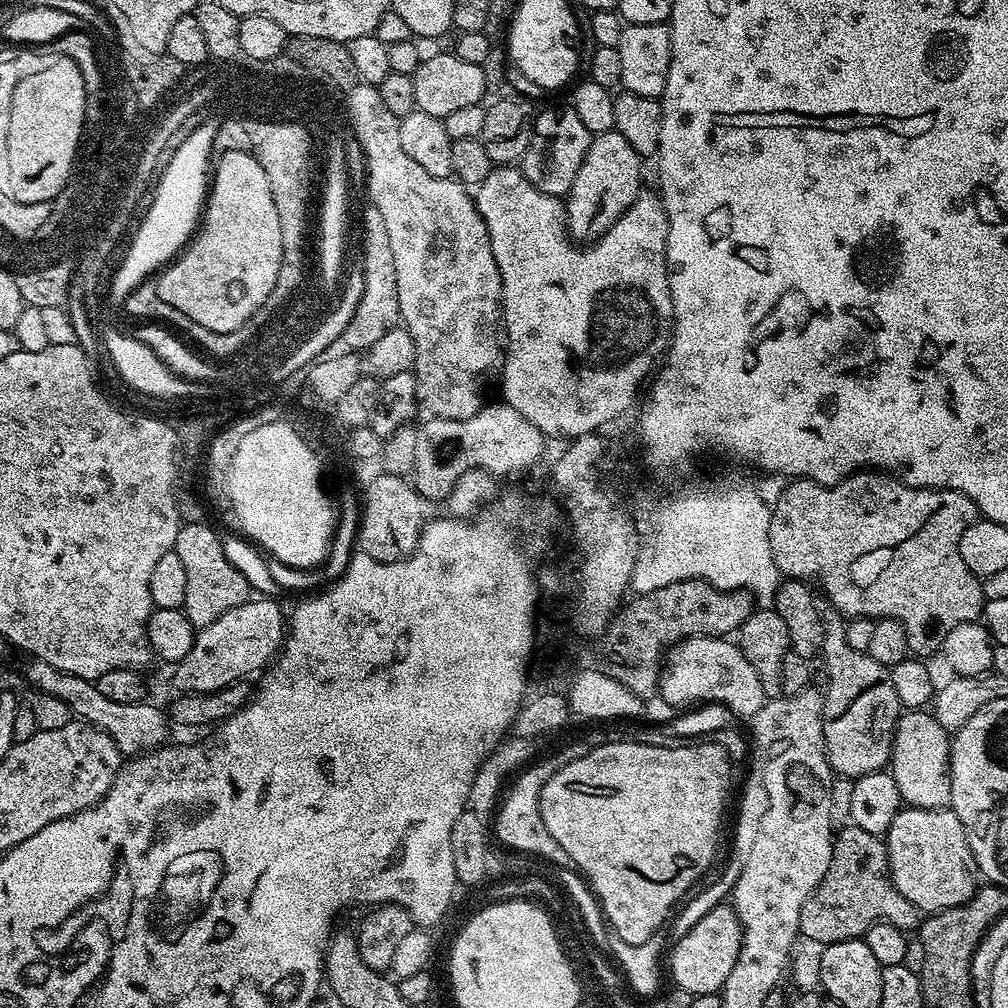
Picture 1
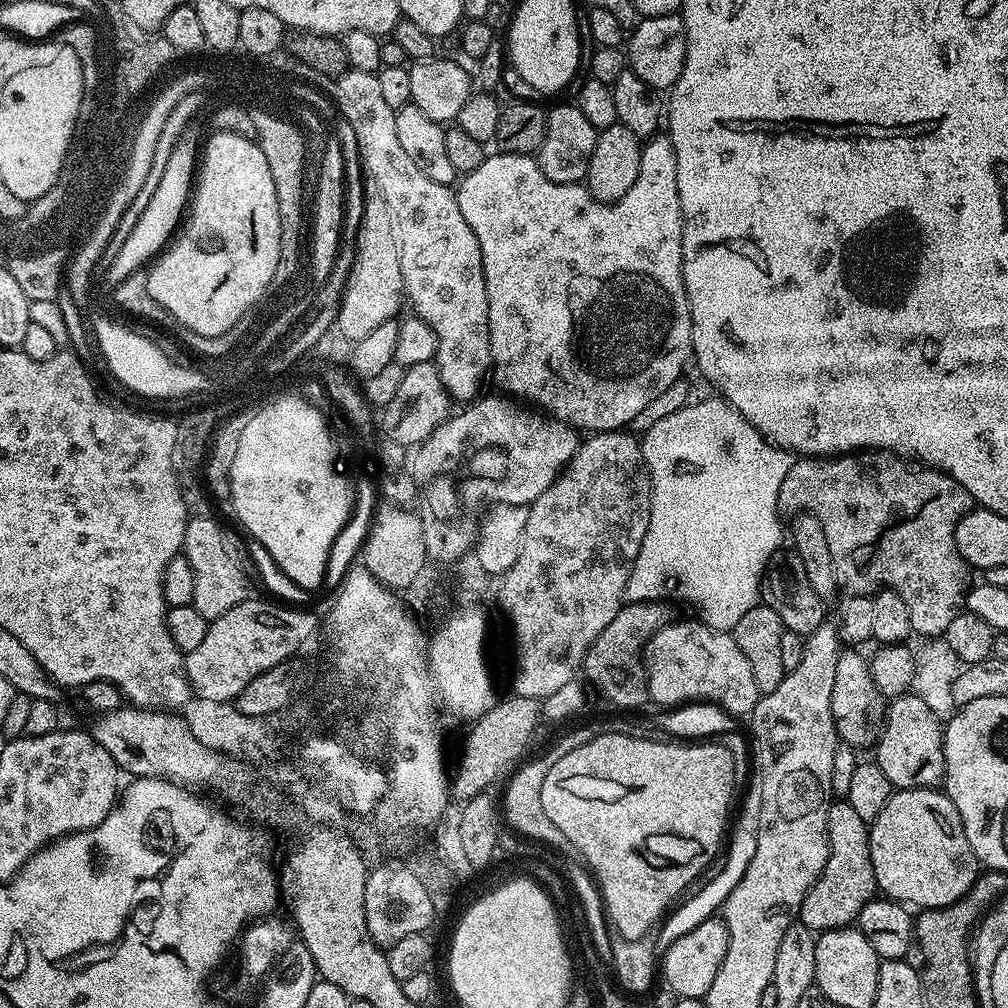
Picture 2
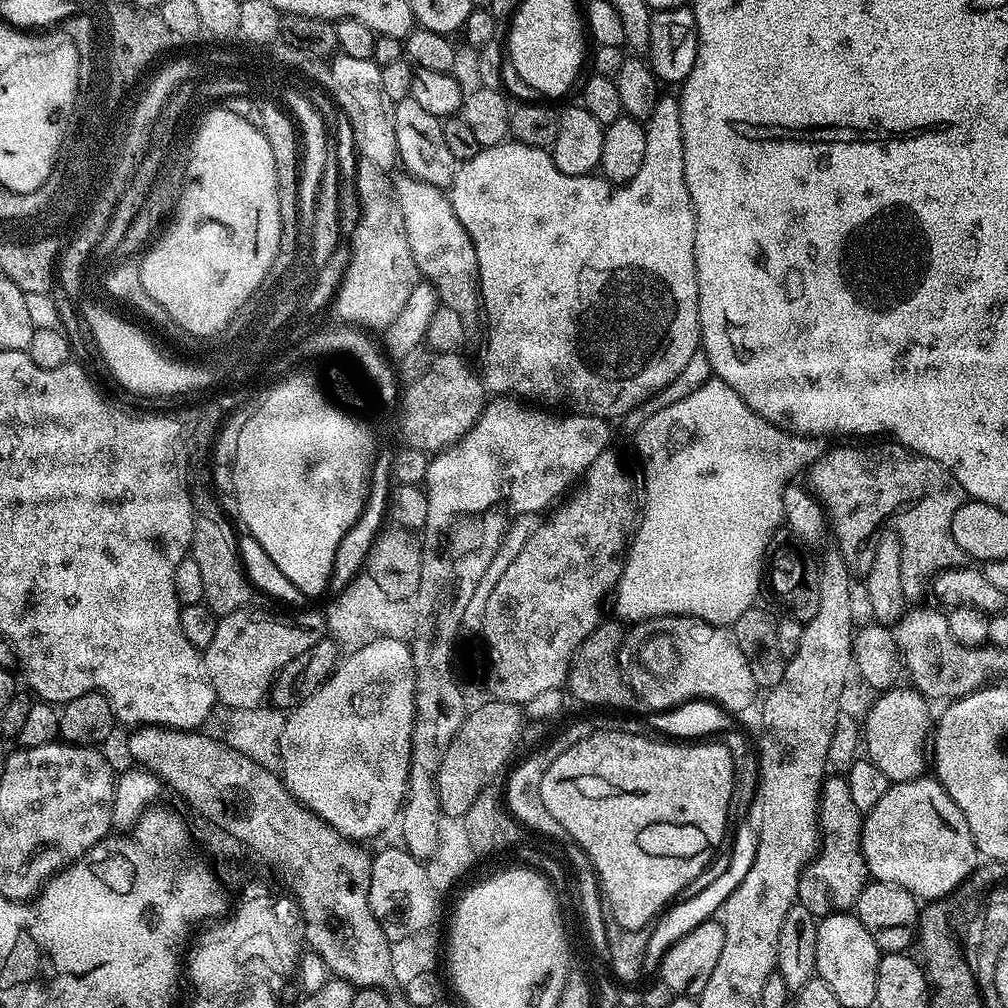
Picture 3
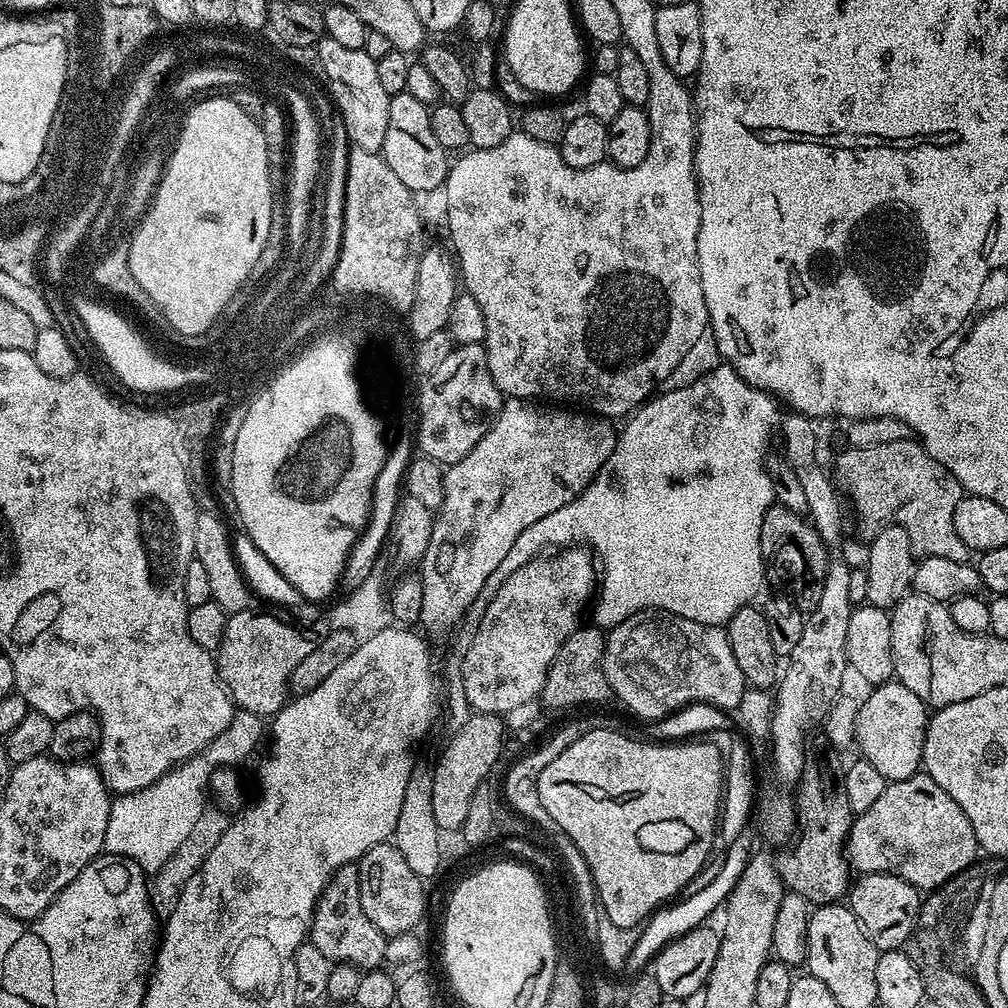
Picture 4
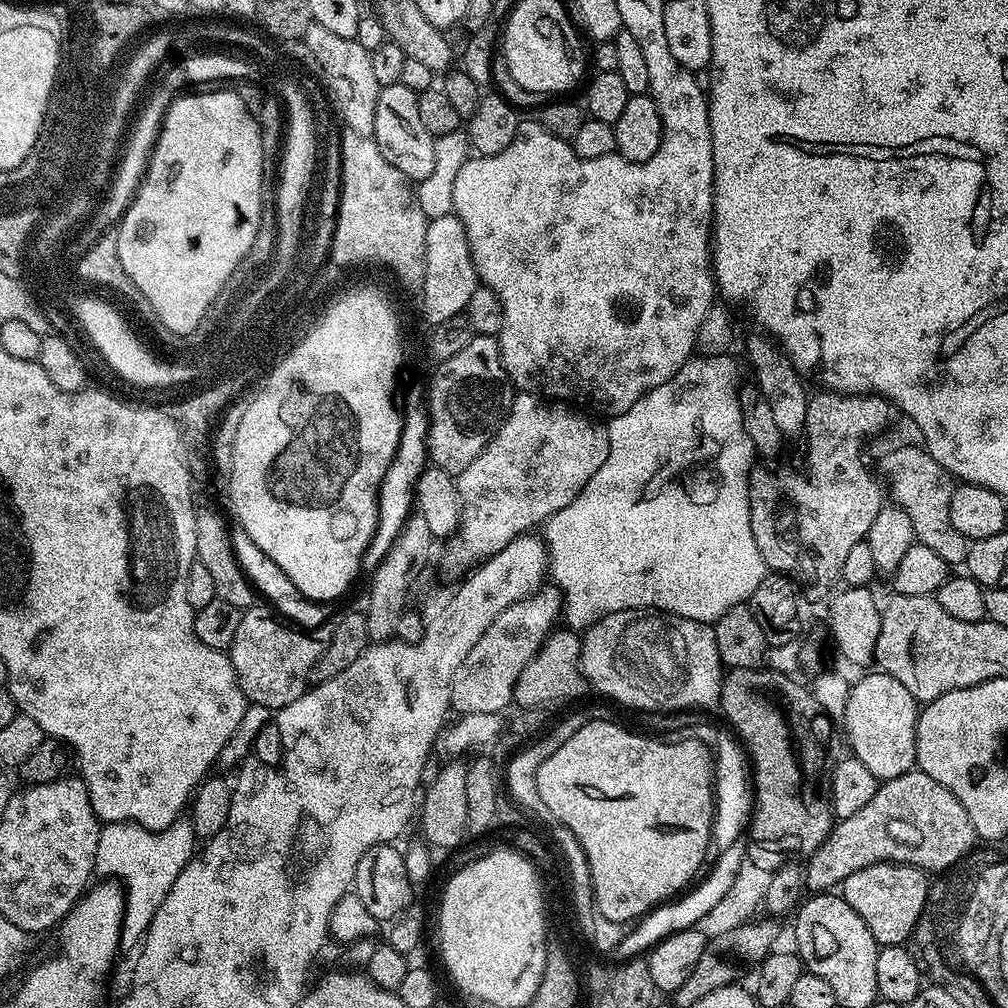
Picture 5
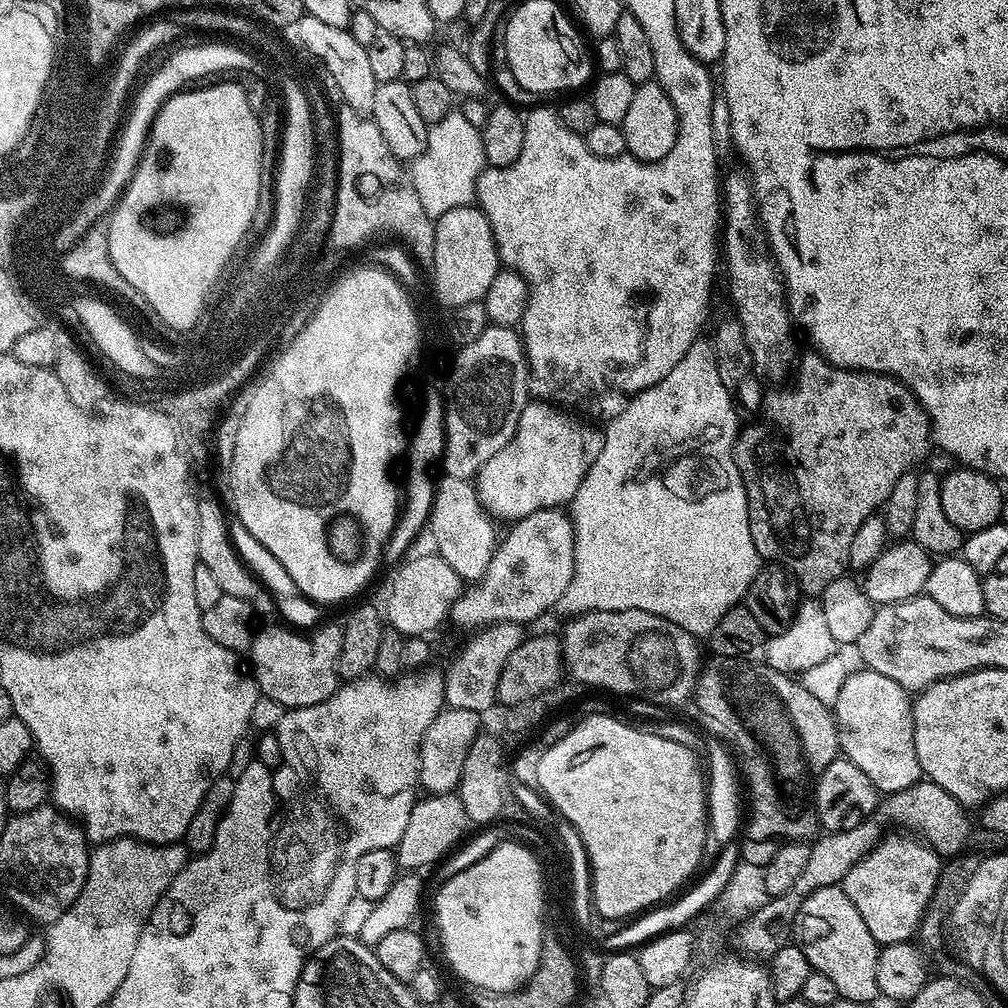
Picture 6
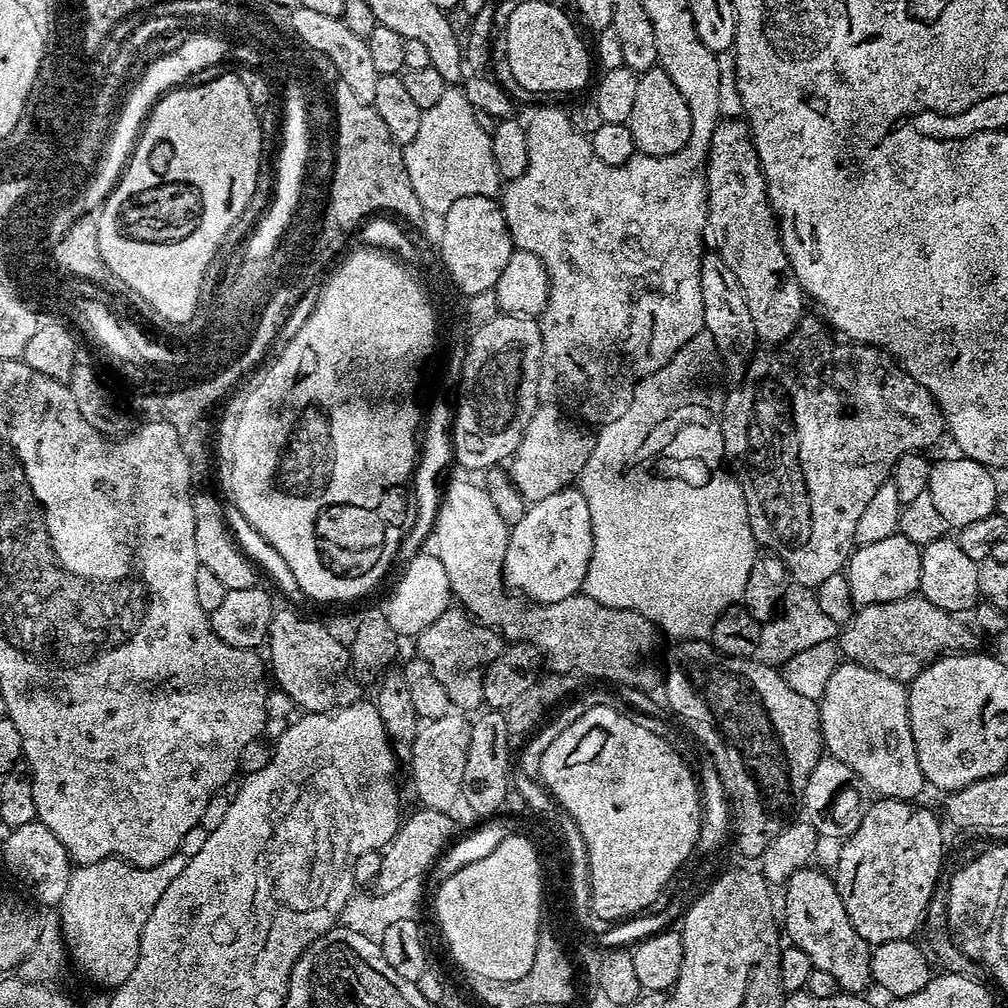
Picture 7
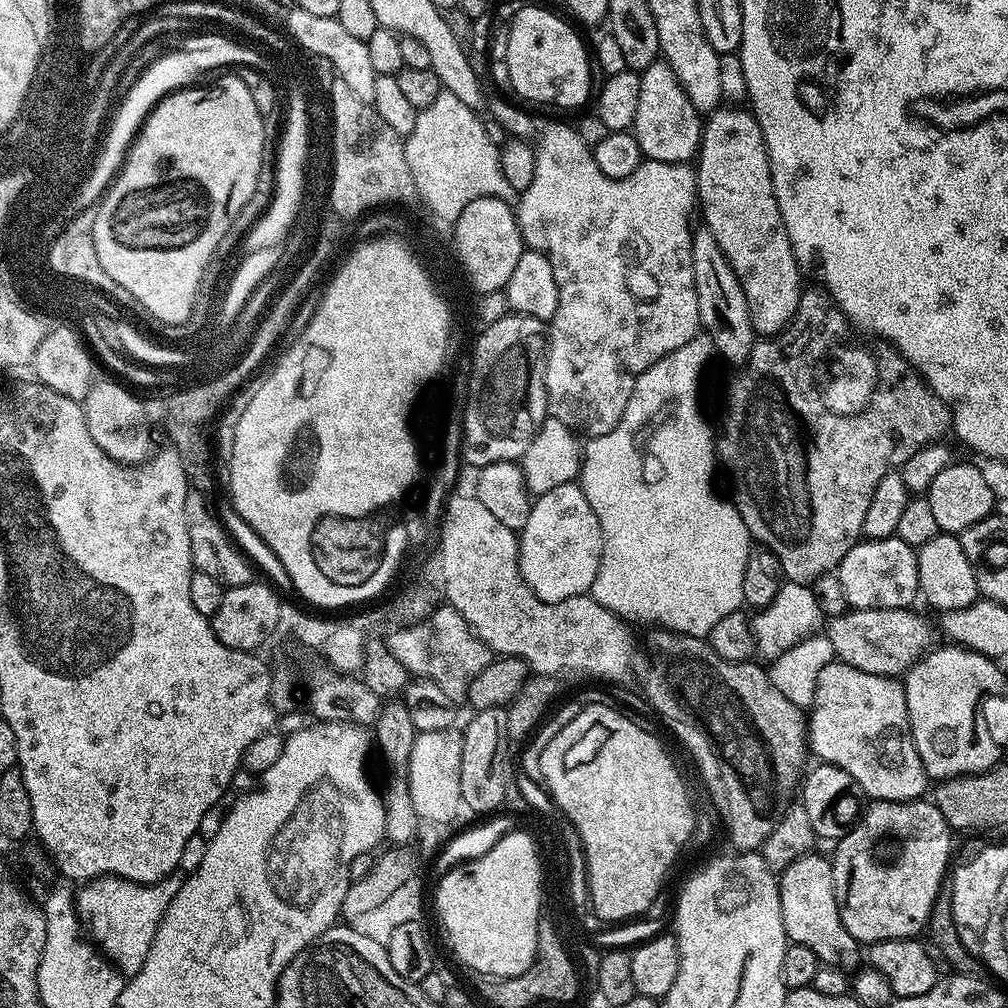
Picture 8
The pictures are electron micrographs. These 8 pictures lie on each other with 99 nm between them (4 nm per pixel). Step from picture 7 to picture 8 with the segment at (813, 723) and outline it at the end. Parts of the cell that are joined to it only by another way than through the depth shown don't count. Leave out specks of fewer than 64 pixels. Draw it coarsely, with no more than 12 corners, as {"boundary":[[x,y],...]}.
{"boundary":[[757,661],[720,672],[748,700],[787,784],[808,759],[807,715]]}

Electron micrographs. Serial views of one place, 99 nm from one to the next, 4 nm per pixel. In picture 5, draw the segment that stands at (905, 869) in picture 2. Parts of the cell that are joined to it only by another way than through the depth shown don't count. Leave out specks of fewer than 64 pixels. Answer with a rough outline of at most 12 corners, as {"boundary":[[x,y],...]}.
{"boundary":[[930,774],[883,781],[804,865],[820,894],[881,862],[944,874],[976,848]]}

